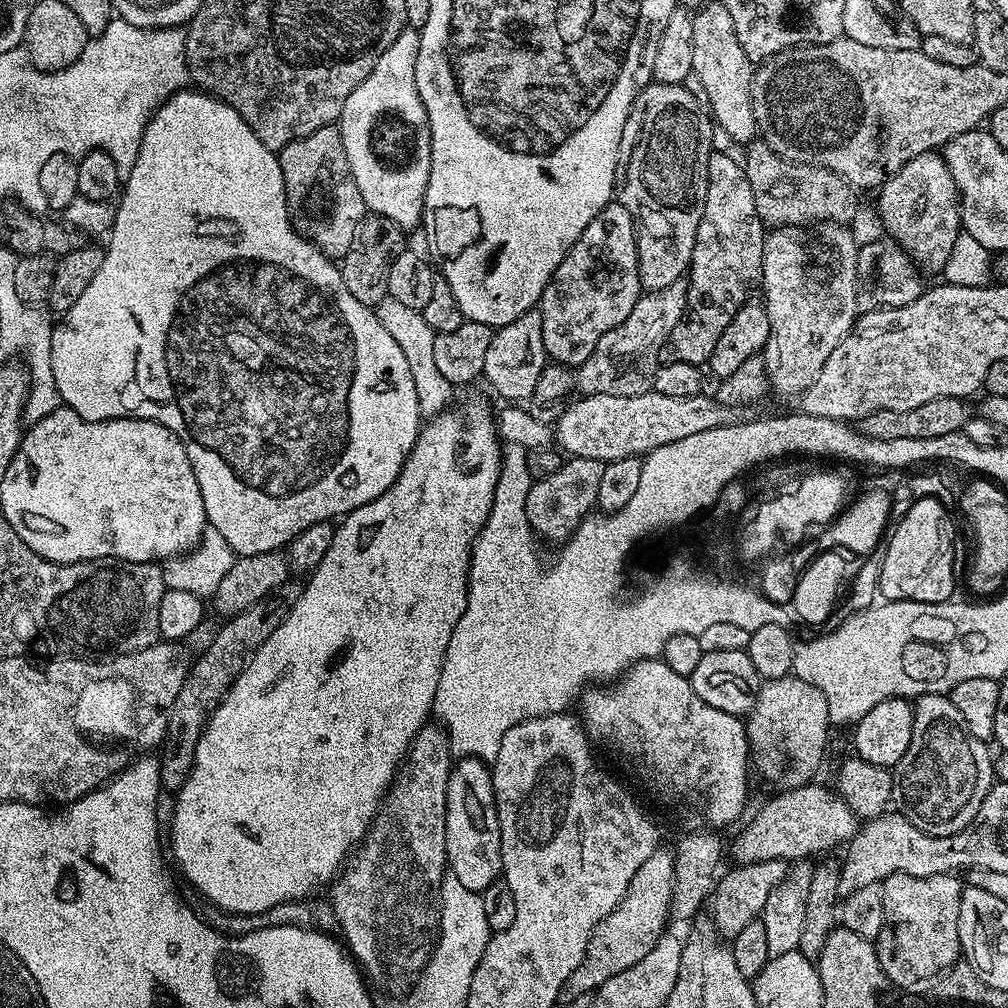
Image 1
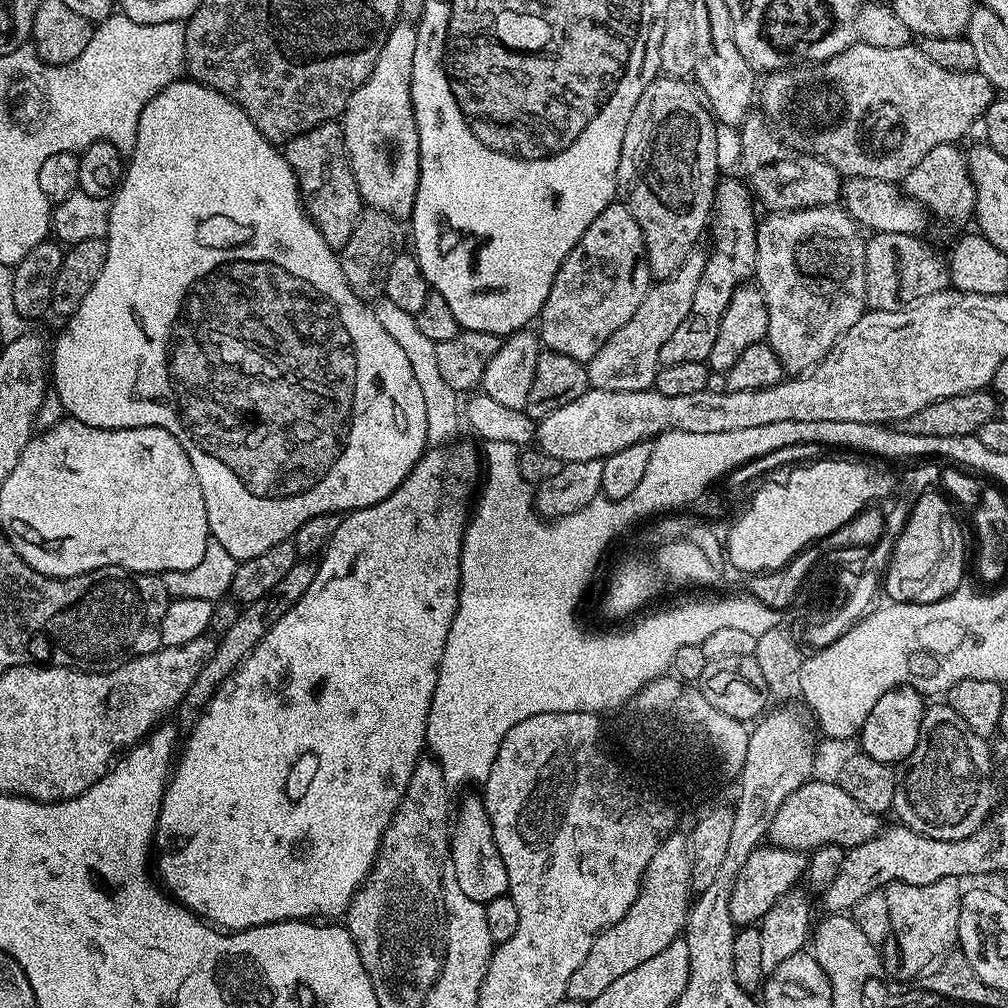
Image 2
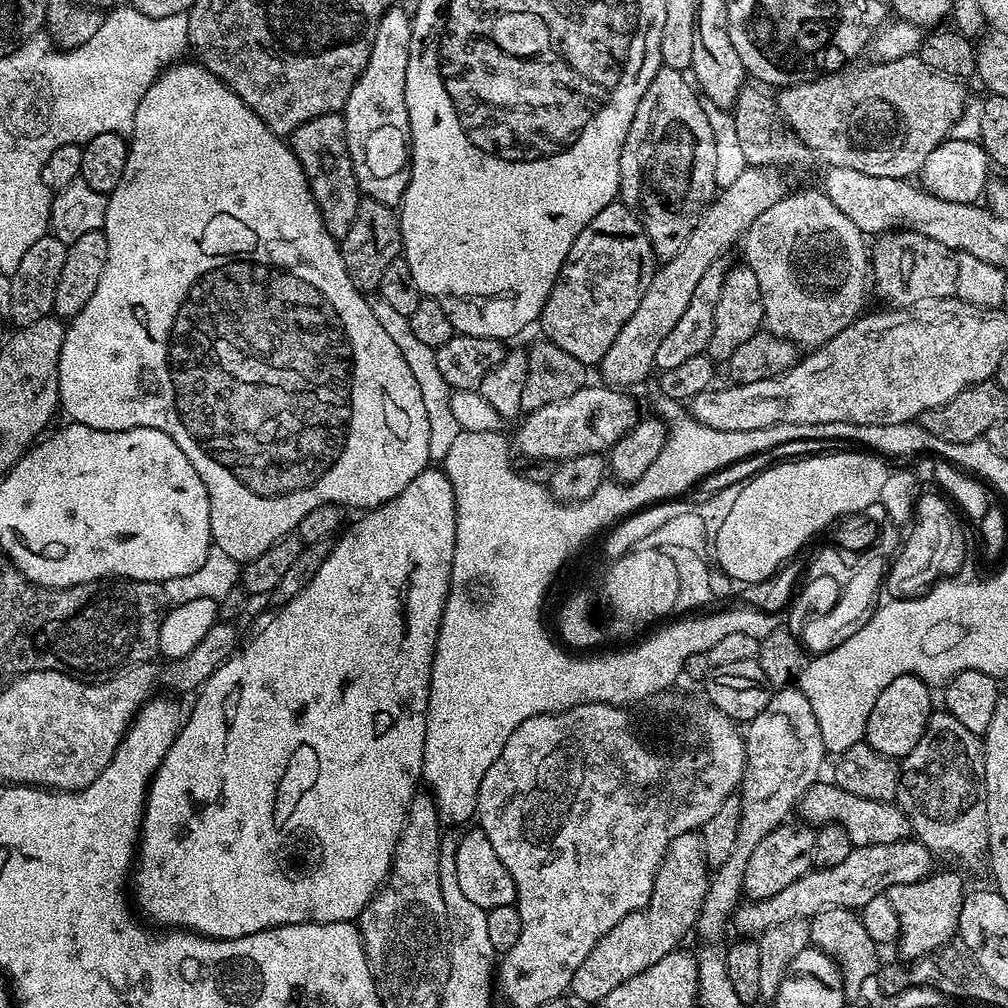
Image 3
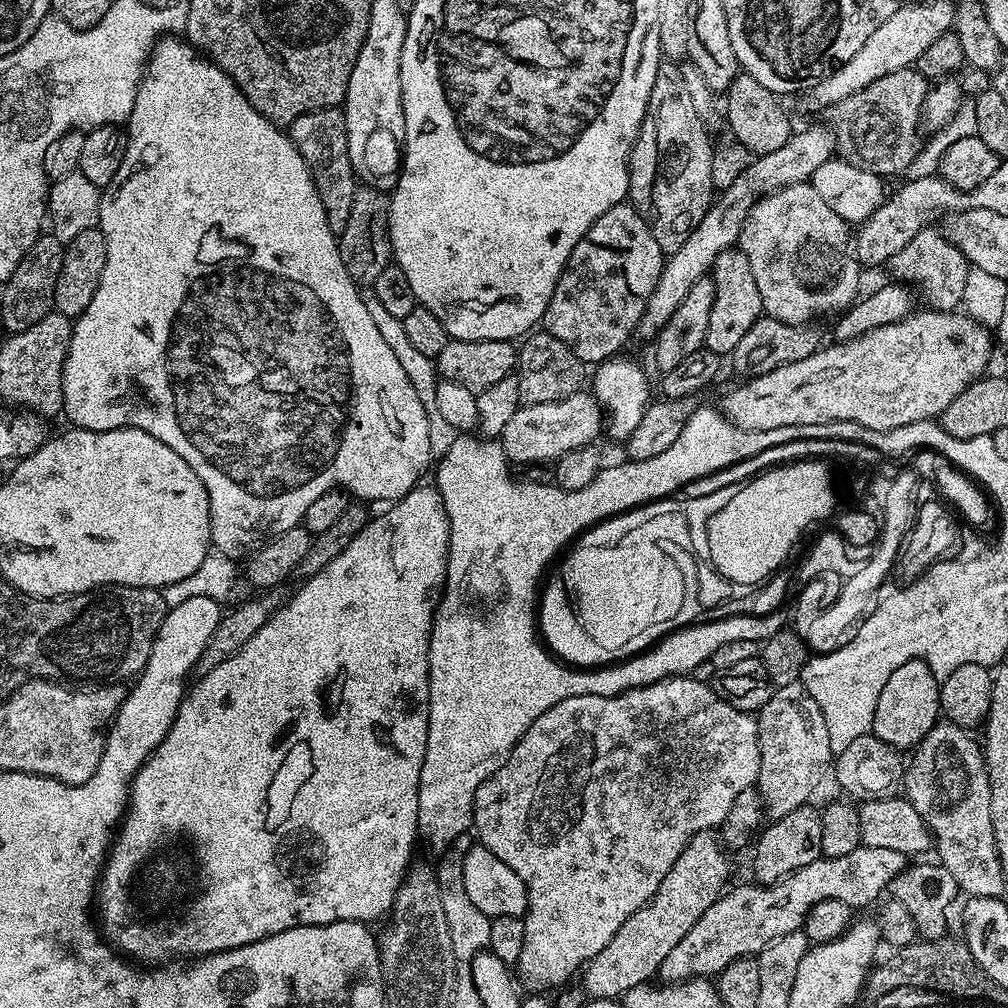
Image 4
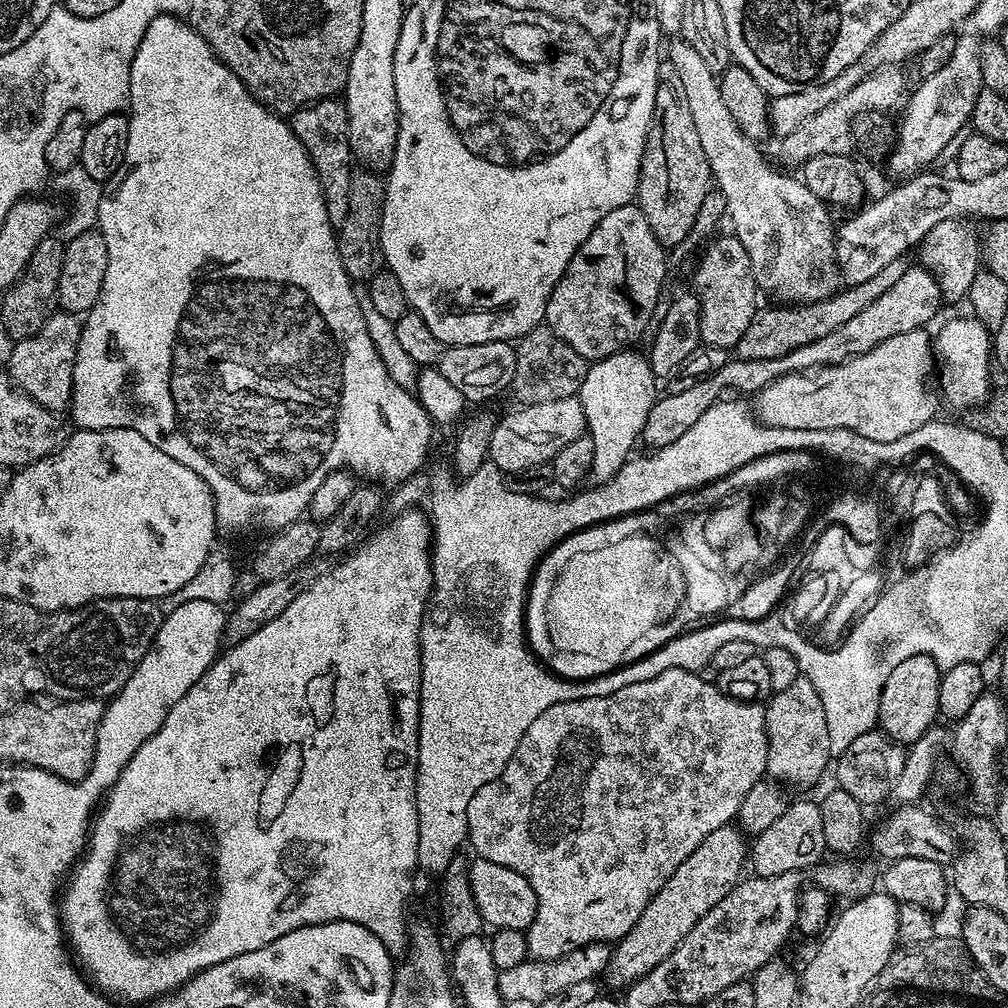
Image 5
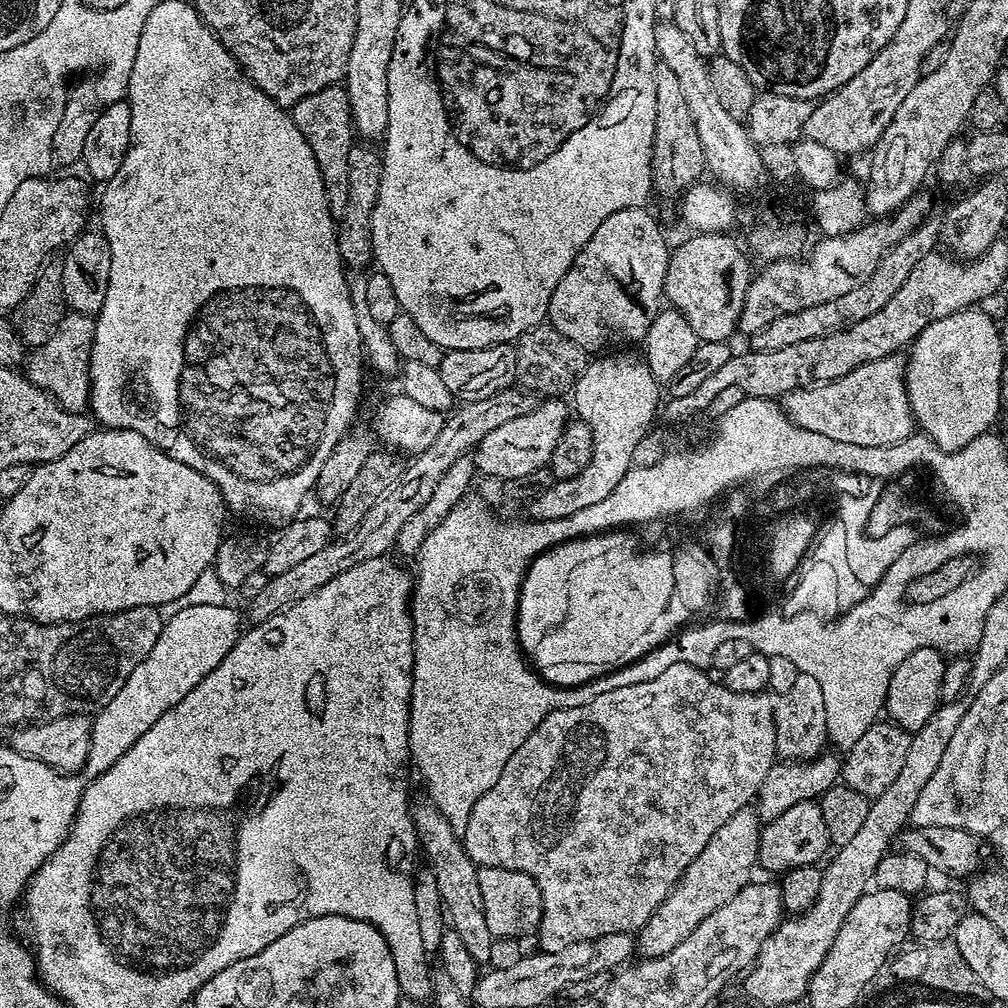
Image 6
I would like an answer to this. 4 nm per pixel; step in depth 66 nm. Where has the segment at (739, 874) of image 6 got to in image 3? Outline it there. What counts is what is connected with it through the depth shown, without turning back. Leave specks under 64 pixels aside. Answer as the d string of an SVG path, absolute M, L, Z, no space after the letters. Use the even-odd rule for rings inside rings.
M699 831L678 834L674 842L666 850L662 862L658 866L658 874L654 878L654 890L646 902L638 910L626 914L610 934L606 934L586 954L582 966L574 970L571 995L585 1000L588 1004L599 1005L610 994L610 990L622 986L634 974L642 974L646 966L654 966L666 954L677 951L687 932L696 927L696 919L702 910L702 902L706 902L706 892L710 879L710 865L704 856L704 841Z

